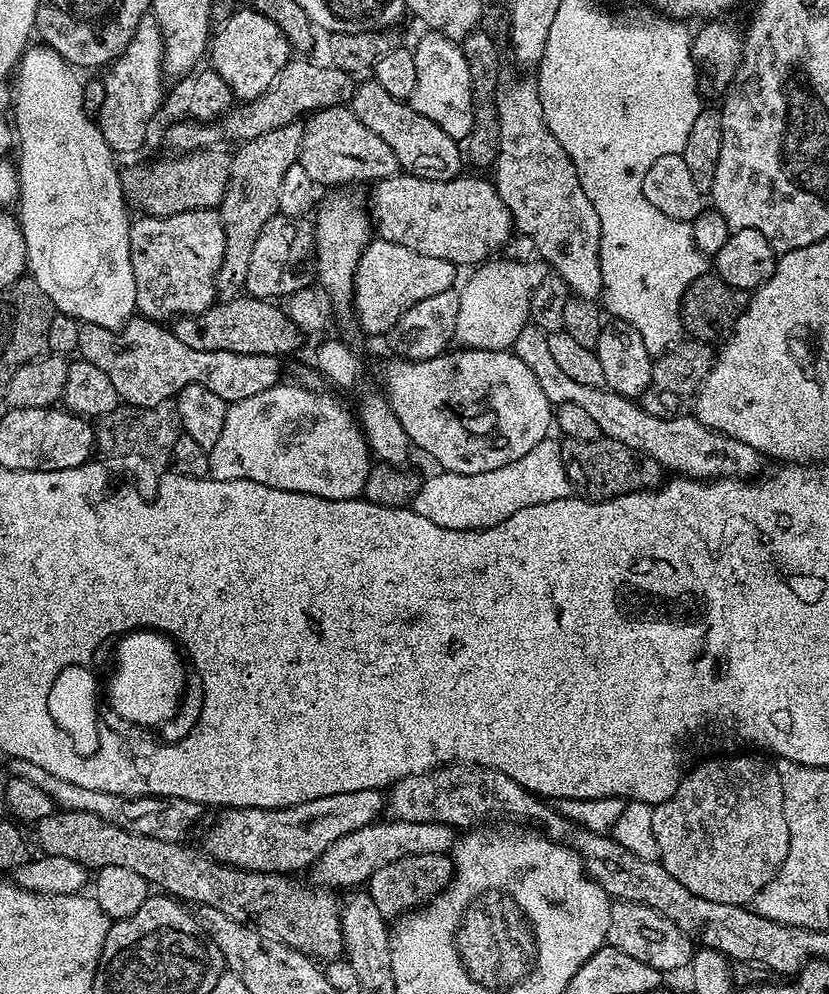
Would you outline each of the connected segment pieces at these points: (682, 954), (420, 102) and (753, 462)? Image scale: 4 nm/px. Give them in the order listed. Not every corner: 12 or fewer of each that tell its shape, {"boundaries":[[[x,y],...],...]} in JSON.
{"boundaries":[[[613,903],[607,943],[661,974],[692,941],[645,904]],[[428,30],[412,48],[411,106],[450,138],[474,122],[463,47]],[[548,337],[516,356],[552,405],[587,410],[601,437],[692,480],[756,478],[765,457],[692,414],[635,399],[566,378]]]}

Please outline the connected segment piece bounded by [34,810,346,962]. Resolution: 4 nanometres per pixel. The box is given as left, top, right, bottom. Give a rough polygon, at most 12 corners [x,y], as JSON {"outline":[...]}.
{"outline":[[54,810],[39,851],[123,866],[317,962],[345,955],[335,891]]}

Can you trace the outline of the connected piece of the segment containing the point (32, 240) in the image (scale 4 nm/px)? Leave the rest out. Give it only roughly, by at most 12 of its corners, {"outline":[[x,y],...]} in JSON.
{"outline":[[77,69],[14,84],[27,271],[56,307],[136,312],[121,169]]}

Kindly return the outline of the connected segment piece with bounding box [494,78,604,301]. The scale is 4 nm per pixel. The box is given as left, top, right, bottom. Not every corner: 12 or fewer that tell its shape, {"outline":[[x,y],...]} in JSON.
{"outline":[[535,79],[496,98],[494,183],[535,255],[595,301],[600,223]]}

